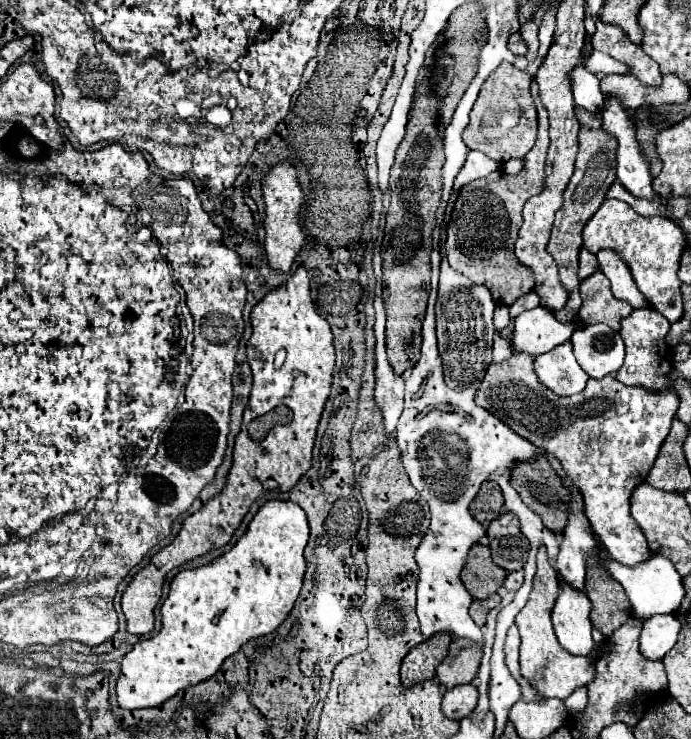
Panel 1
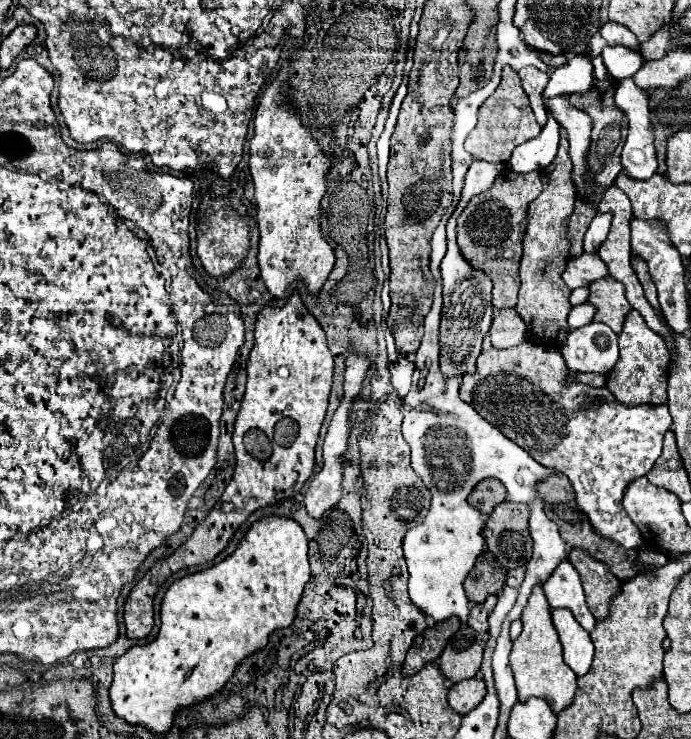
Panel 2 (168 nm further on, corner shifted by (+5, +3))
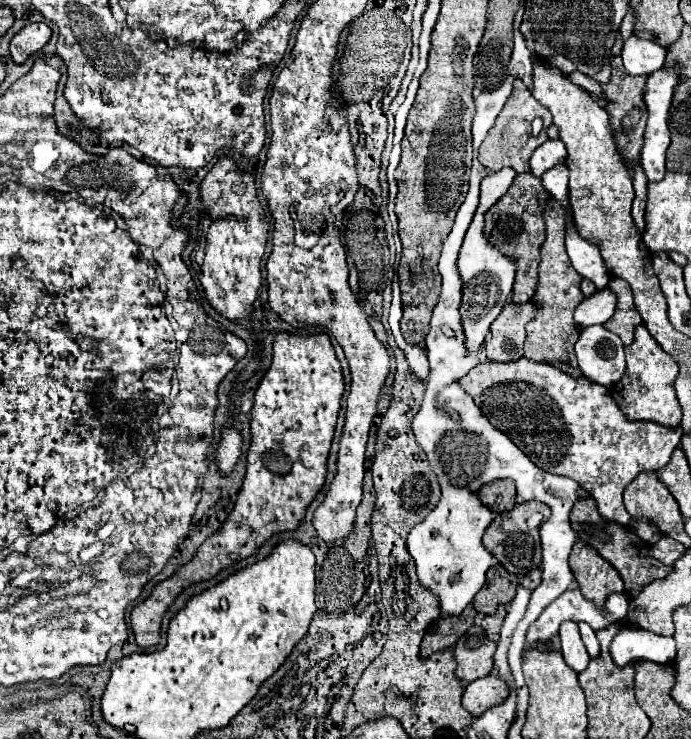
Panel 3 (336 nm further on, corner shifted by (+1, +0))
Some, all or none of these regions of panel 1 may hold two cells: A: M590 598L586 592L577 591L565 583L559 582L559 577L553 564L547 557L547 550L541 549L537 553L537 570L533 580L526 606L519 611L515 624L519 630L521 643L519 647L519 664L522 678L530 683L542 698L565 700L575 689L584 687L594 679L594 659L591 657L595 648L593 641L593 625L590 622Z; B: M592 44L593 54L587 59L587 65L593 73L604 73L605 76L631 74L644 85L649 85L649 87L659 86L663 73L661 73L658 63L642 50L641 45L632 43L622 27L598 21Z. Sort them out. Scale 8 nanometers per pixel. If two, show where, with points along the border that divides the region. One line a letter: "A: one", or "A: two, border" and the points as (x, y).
A: two, border (560, 583), (560, 589), (550, 613), (555, 637), (570, 653), (590, 656)
B: two, border (593, 50), (602, 50), (625, 62), (629, 66), (631, 73)

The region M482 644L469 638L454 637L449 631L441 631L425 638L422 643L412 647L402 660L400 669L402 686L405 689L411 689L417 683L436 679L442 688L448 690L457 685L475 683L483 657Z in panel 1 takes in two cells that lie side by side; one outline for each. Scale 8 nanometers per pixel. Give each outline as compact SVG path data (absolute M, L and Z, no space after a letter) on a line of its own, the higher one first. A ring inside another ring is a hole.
M441 631L412 647L401 663L402 686L411 689L417 683L435 679L436 669L446 657L453 638L449 631Z
M454 637L446 657L436 669L435 679L445 690L457 685L473 684L483 657L483 643Z

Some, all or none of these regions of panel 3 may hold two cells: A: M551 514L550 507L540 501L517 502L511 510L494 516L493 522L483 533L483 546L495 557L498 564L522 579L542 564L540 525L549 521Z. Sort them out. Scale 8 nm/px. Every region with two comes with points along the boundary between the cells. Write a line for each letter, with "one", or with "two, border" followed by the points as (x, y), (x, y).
A: one

